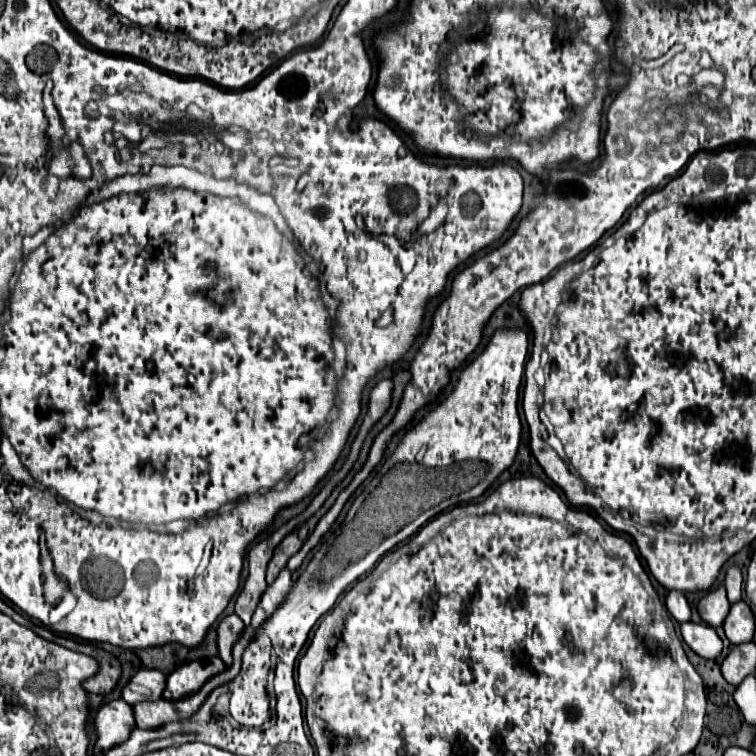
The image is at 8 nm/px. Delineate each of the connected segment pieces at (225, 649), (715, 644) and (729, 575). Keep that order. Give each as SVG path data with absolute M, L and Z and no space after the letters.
M230 614L226 616L220 624L218 624L218 656L224 660L226 666L230 666L232 662L232 644L238 640L240 632L244 628L244 622L236 616L236 614Z
M682 622L680 632L684 642L702 658L716 658L722 652L722 640L718 638L716 630L708 624Z
M732 564L726 570L726 578L724 578L726 590L728 590L728 600L730 602L738 602L742 598L742 572L736 564Z

